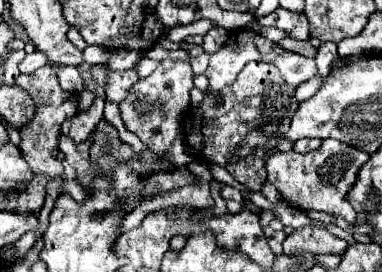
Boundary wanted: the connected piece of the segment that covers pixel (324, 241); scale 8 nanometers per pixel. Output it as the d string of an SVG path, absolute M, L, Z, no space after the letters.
M305 226L305 228L291 230L283 242L283 252L287 256L299 256L303 252L311 252L313 256L343 254L345 248L347 248L345 240L341 240L317 226Z

